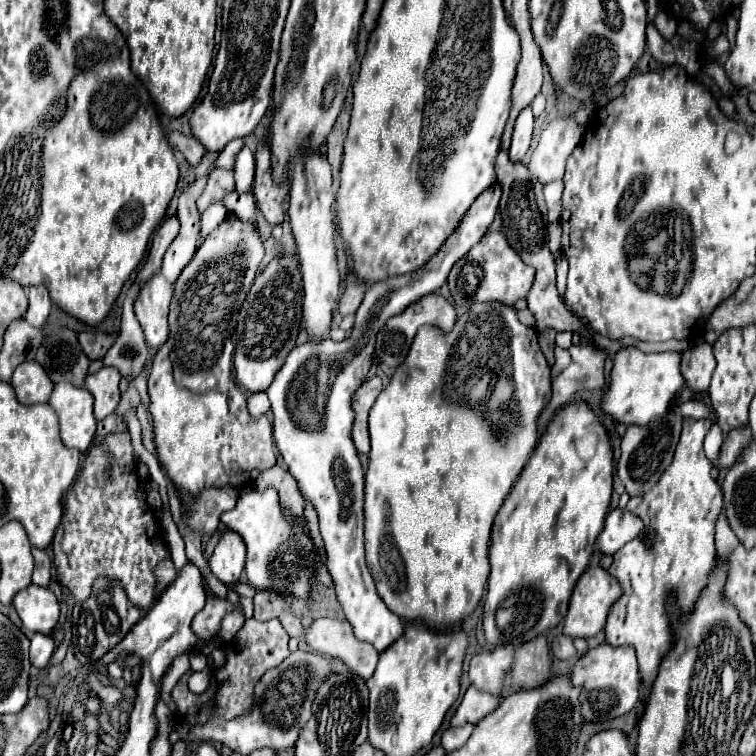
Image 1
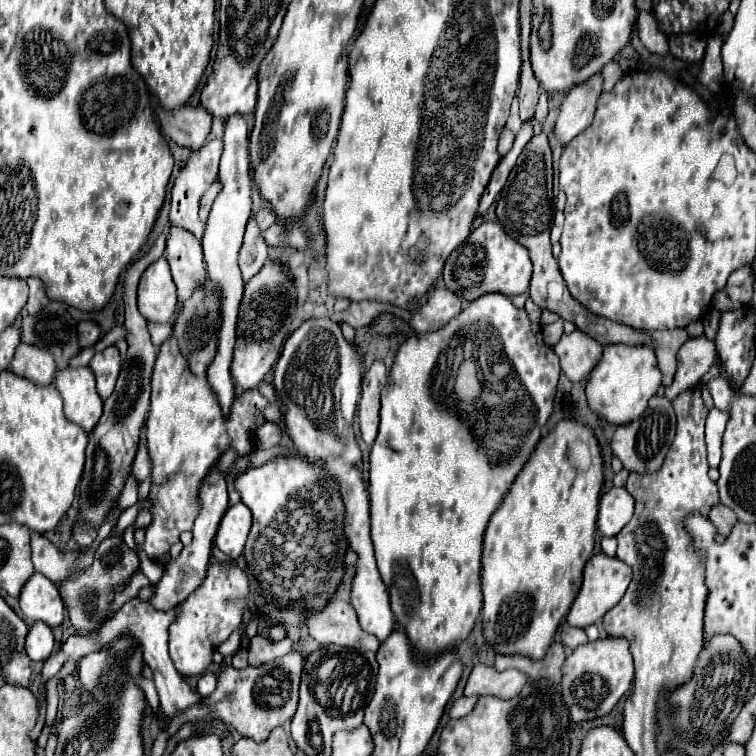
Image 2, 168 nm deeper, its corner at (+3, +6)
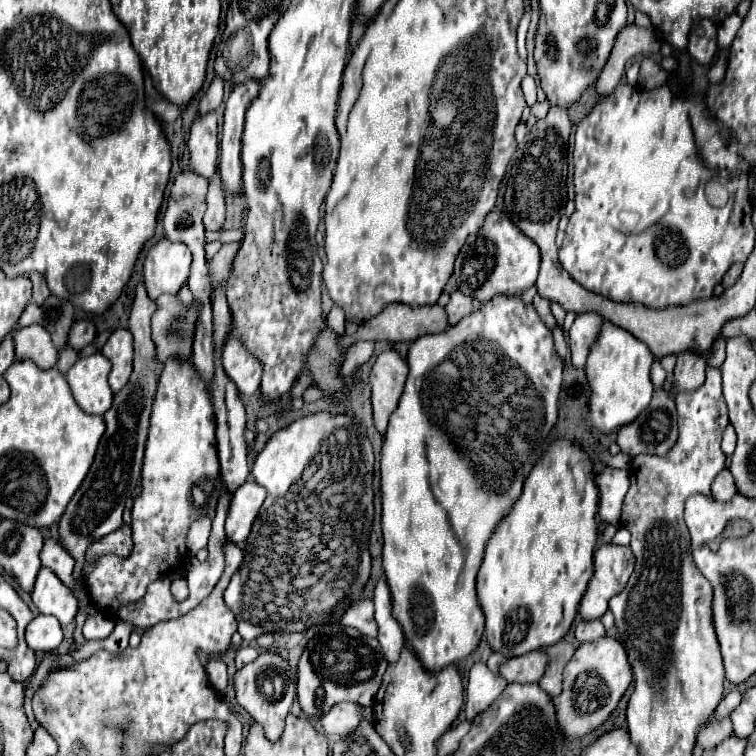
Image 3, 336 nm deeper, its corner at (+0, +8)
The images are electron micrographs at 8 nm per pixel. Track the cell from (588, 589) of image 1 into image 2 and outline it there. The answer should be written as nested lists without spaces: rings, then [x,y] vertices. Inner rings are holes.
[[[604,553],[592,555],[590,561],[586,563],[586,569],[582,575],[582,587],[570,607],[570,613],[566,615],[566,621],[572,627],[582,627],[582,629],[598,623],[598,619],[602,619],[604,613],[624,597],[624,591],[630,585],[630,579],[632,579],[632,569],[626,563],[618,561],[616,557],[606,557]]]

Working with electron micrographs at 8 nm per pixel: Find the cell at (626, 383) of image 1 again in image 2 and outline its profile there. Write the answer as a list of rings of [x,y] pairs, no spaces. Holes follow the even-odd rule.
[[[606,345],[602,353],[602,361],[590,373],[586,395],[592,411],[604,417],[608,423],[624,425],[638,419],[650,397],[656,395],[662,385],[662,373],[658,371],[656,355],[650,345]]]

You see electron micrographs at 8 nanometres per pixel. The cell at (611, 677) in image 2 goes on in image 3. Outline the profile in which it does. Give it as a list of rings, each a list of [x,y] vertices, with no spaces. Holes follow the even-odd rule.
[[[601,637],[597,641],[579,645],[575,655],[565,665],[563,693],[553,697],[561,731],[569,739],[579,739],[601,727],[617,707],[619,699],[623,697],[631,681],[633,681],[633,671],[621,641],[617,641],[615,637]]]

